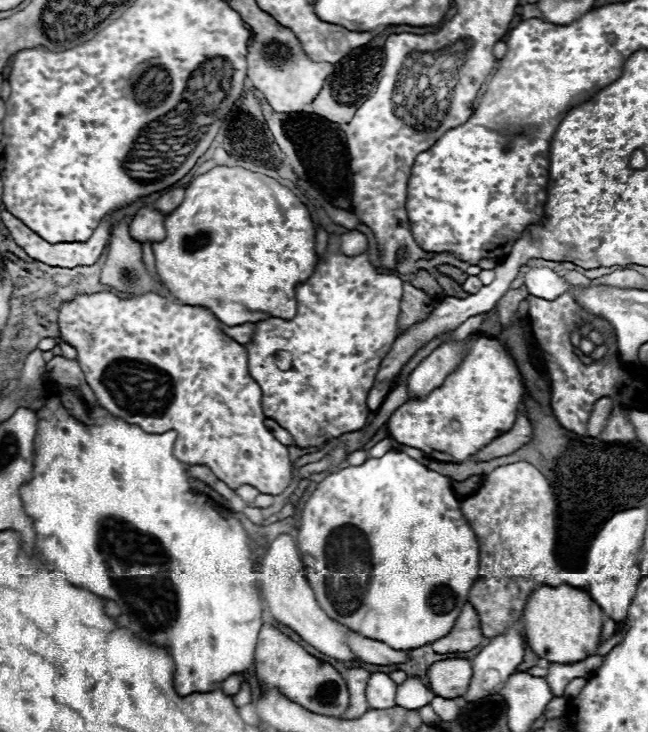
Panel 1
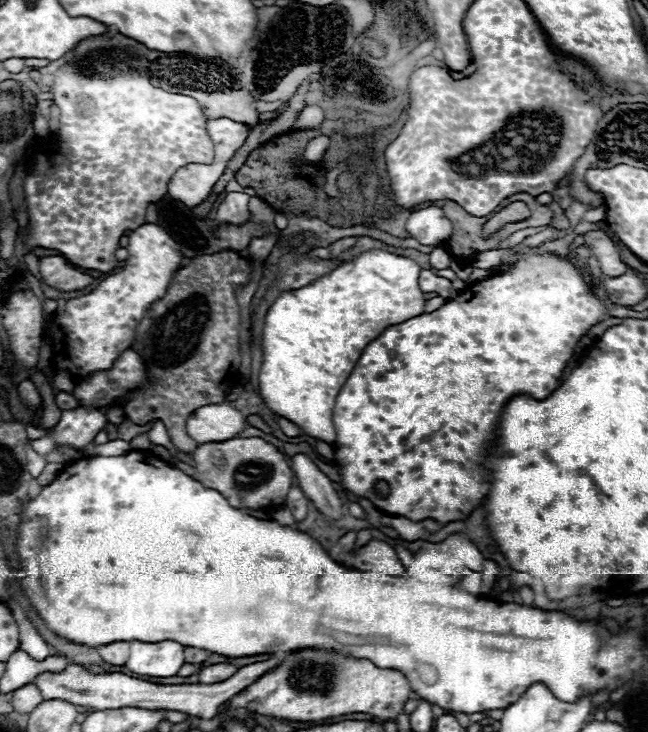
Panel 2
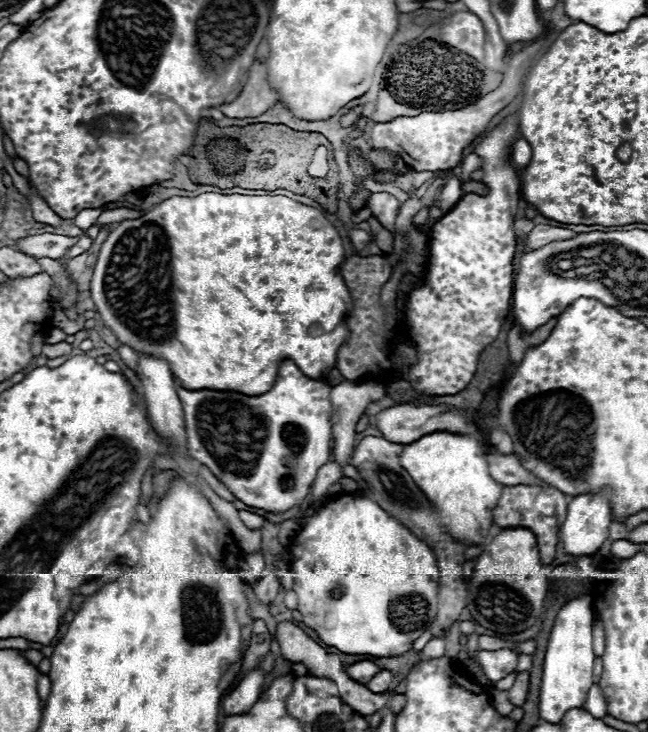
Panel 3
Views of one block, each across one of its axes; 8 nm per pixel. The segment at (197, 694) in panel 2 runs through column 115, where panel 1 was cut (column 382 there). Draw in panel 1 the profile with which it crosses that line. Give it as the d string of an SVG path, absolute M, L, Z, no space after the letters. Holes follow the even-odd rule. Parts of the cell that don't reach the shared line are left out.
M374 672L368 678L366 698L368 698L370 706L376 708L376 710L392 708L392 706L396 706L396 702L394 702L394 698L396 698L396 684L390 680L388 674Z

